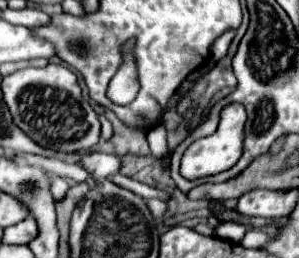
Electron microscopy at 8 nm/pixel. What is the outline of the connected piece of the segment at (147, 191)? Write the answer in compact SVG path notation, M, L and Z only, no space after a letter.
M121 173L112 175L111 177L109 177L109 180L141 196L145 200L148 200L151 198L158 198L158 199L168 202L171 199L170 195L166 193L165 191L162 191L158 188L150 187L132 178L126 177L122 175Z

